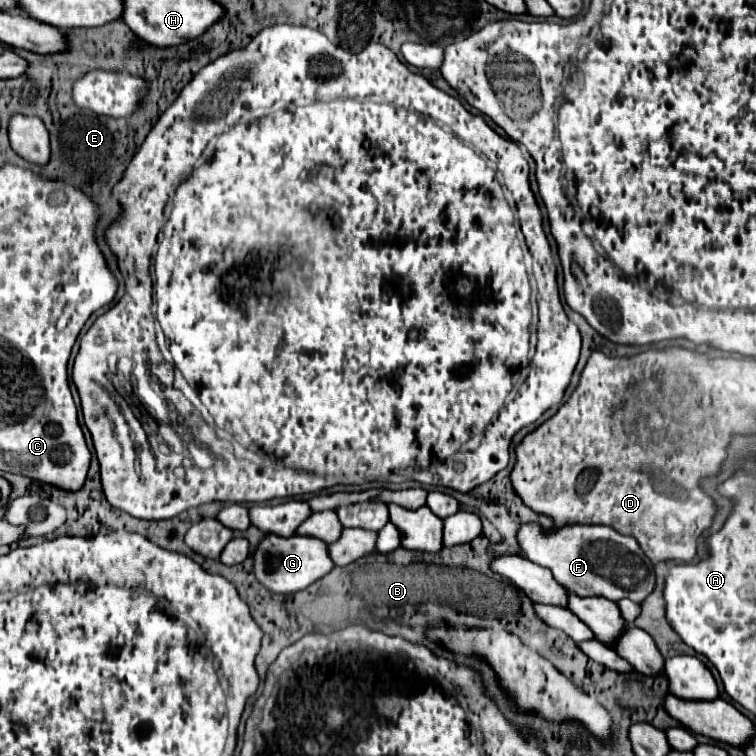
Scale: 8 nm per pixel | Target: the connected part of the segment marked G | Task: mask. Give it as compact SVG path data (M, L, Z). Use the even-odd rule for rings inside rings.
M275 534L265 536L265 540L257 546L253 554L253 564L255 564L257 580L265 588L277 594L299 592L311 586L313 582L317 582L319 578L323 578L325 574L329 574L335 566L333 560L329 558L329 550L327 550L327 544L323 544L323 540L315 540L309 536L299 536L299 534L291 538L281 538Z

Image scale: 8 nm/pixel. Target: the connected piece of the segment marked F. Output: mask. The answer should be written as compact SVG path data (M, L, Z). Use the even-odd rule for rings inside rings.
M523 524L517 538L525 558L549 568L555 580L577 596L603 596L613 602L629 598L641 604L655 590L651 560L631 536L623 536L609 526L575 524L543 534L539 524Z

